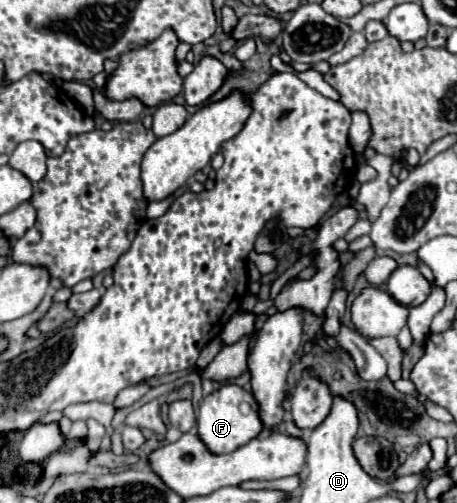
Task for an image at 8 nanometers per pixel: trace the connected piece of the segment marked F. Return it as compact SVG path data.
M234 383L222 385L214 393L206 395L198 405L198 435L214 455L236 451L244 443L258 437L260 431L262 431L262 421L258 417L258 405L252 393L244 391Z

